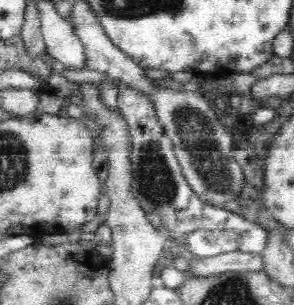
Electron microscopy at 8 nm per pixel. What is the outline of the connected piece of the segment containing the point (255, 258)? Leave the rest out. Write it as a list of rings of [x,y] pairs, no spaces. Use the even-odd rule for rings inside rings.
[[[240,250],[225,252],[208,258],[197,257],[188,264],[191,272],[200,277],[232,272],[264,271],[262,255]]]

